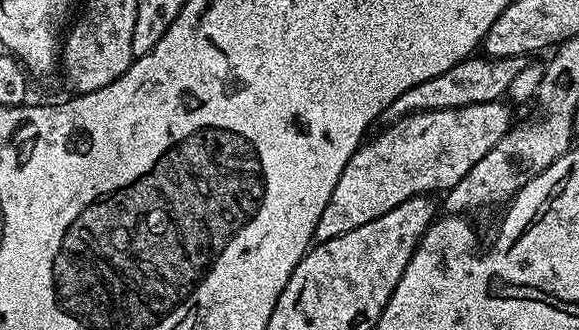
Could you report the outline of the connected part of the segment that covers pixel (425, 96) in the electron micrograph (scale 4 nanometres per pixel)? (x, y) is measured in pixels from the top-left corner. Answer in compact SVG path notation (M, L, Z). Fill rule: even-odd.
M521 55L516 57L500 57L491 59L489 57L471 57L452 65L452 69L447 69L445 73L440 73L440 77L432 77L429 81L420 81L420 85L412 85L412 89L404 89L392 105L388 105L384 119L387 124L395 123L397 119L403 119L405 115L411 115L417 111L435 111L436 109L456 109L464 105L480 105L481 103L497 103L506 95L508 85L512 85L512 77L524 69L527 60Z

